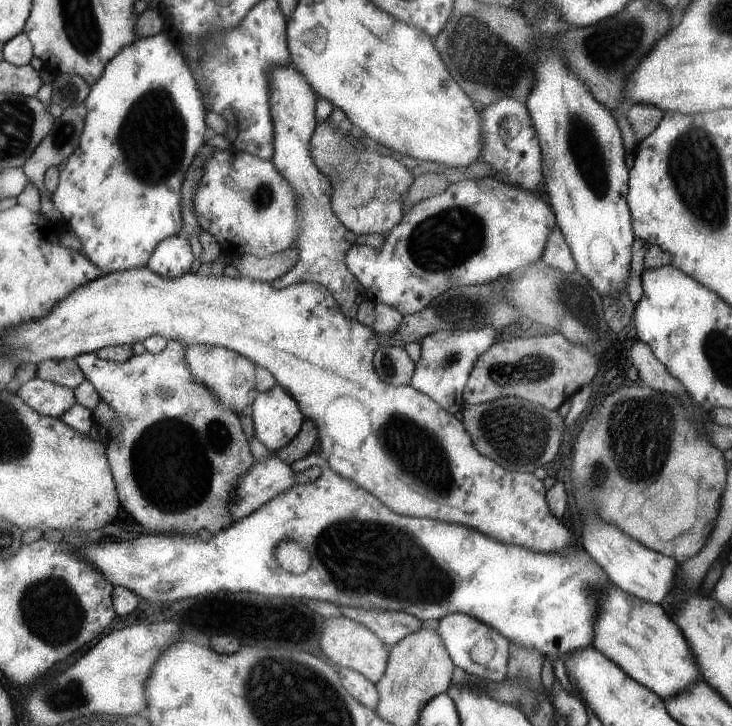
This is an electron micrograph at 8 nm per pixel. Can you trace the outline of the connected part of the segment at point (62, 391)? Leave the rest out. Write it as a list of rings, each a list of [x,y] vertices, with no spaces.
[[[38,377],[21,384],[17,395],[36,412],[58,418],[77,403],[73,389]]]

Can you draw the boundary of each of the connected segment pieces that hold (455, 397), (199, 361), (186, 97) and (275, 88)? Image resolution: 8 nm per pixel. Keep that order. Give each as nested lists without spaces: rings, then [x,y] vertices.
[[[485,326],[476,330],[442,330],[421,340],[421,356],[416,364],[411,385],[426,396],[433,397],[450,414],[465,410],[464,392],[474,363],[496,342],[496,328]]]
[[[209,344],[189,345],[186,360],[193,369],[194,376],[201,378],[221,397],[222,404],[232,412],[242,412],[243,408],[252,404],[259,392],[256,384],[256,365],[242,353]]]
[[[163,30],[148,38],[139,38],[136,43],[130,44],[124,51],[112,60],[105,68],[104,74],[96,84],[90,87],[88,98],[85,100],[86,108],[89,110],[88,118],[85,120],[84,134],[81,135],[81,144],[69,159],[60,167],[59,183],[56,192],[51,194],[54,208],[61,212],[62,218],[66,222],[68,229],[72,229],[74,234],[82,242],[81,252],[93,261],[97,268],[105,273],[124,271],[131,268],[142,268],[148,266],[149,258],[156,250],[161,240],[170,236],[181,234],[182,216],[184,215],[184,205],[182,202],[182,187],[184,186],[186,172],[196,159],[196,154],[200,146],[204,144],[206,138],[206,110],[204,110],[204,100],[200,86],[197,84],[193,70],[190,68],[181,48],[171,36]]]
[[[294,66],[274,68],[269,73],[269,84],[272,86],[272,113],[276,129],[272,161],[297,189],[302,210],[301,231],[292,244],[293,248],[298,248],[297,262],[284,276],[274,280],[273,285],[282,289],[294,283],[318,283],[329,290],[347,317],[356,319],[358,308],[368,299],[368,293],[361,281],[349,271],[345,256],[354,245],[370,244],[374,248],[381,248],[385,235],[358,236],[350,232],[333,211],[332,181],[314,164],[310,156],[309,142],[317,128],[314,112],[319,99],[313,85]]]

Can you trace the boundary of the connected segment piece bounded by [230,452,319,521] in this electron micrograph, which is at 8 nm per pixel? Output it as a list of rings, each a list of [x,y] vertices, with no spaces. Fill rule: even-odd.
[[[276,454],[270,456],[250,468],[250,472],[244,478],[240,478],[241,486],[238,487],[238,496],[233,500],[230,512],[233,520],[244,519],[252,515],[262,504],[269,503],[280,492],[288,492],[294,484],[304,484],[319,473],[318,469],[294,472],[291,465],[280,460]]]

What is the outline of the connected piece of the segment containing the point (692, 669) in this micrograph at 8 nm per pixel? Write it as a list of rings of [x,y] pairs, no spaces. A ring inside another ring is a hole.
[[[610,581],[602,594],[601,610],[594,624],[596,634],[592,646],[610,657],[634,680],[662,697],[663,701],[678,696],[692,684],[702,682],[702,673],[688,646],[685,633],[674,624],[662,605],[650,604]]]

